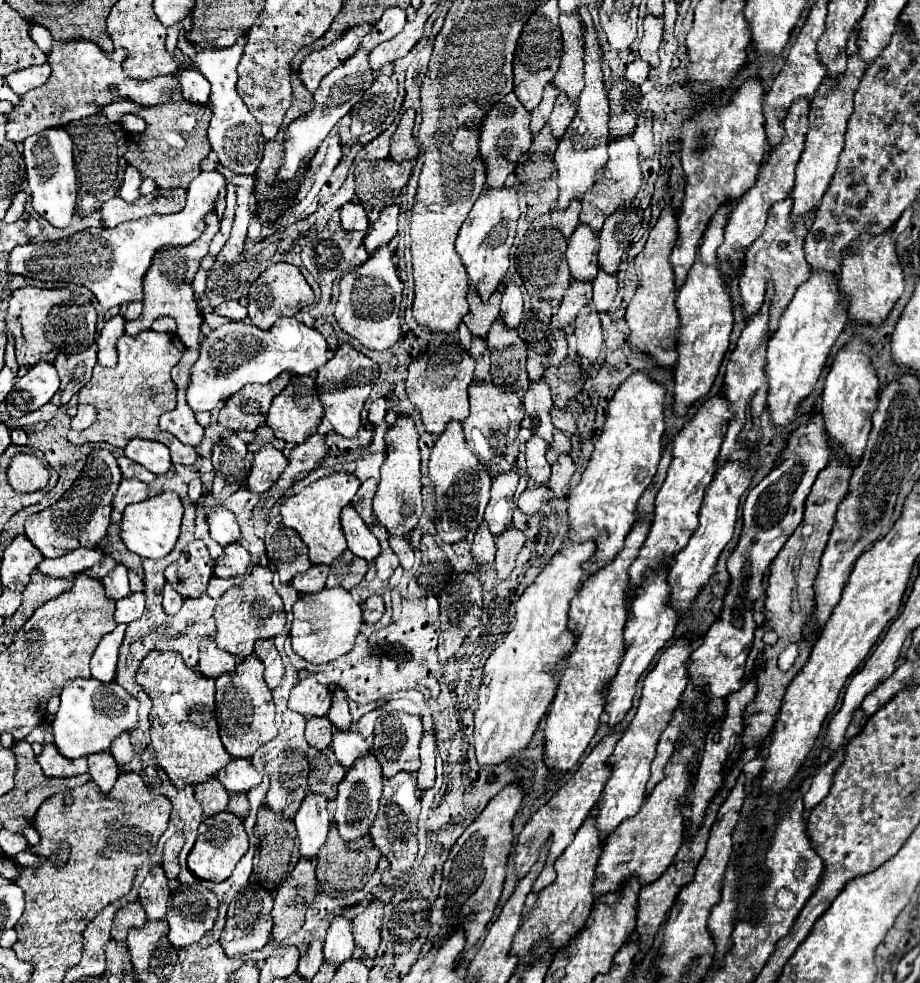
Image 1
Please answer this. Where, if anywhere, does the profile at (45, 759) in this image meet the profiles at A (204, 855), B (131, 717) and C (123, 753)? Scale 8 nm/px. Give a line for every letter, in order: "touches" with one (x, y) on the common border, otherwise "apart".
A: apart
B: touches (68, 757)
C: apart

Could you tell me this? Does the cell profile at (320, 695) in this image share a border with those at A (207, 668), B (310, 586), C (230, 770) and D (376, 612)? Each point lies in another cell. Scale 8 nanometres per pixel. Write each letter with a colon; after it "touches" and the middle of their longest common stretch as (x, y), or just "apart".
A: apart
B: apart
C: apart
D: apart

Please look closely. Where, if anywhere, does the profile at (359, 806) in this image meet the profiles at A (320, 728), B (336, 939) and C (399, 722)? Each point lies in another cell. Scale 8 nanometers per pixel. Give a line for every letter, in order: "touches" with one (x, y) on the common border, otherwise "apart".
A: apart
B: apart
C: touches (379, 764)

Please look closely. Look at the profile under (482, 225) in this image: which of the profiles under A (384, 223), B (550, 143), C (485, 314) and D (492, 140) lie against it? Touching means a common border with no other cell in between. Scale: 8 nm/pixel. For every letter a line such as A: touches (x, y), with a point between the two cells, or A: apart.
A: apart
B: touches (516, 192)
C: touches (478, 293)
D: touches (493, 189)

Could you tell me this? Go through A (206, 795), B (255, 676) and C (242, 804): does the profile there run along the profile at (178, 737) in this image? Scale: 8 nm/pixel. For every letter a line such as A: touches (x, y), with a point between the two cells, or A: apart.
A: touches (205, 781)
B: touches (217, 723)
C: apart

